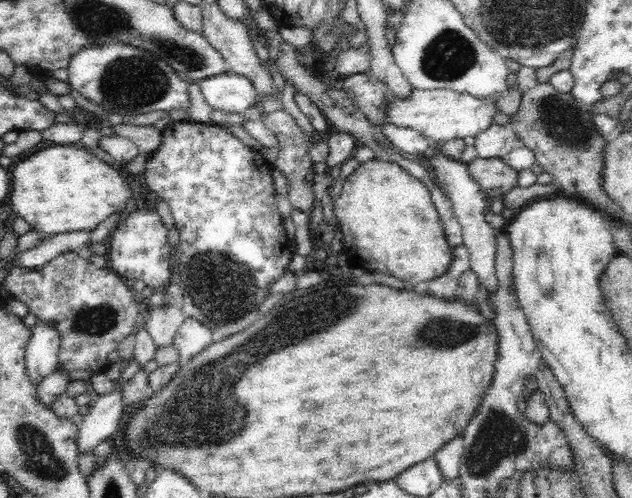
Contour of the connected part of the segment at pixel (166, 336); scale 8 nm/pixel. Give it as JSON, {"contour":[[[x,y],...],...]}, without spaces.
{"contour":[[[166,305],[150,307],[150,316],[146,322],[146,329],[153,339],[156,348],[173,345],[174,336],[177,334],[181,323],[187,318],[183,316],[182,307],[176,305]]]}

